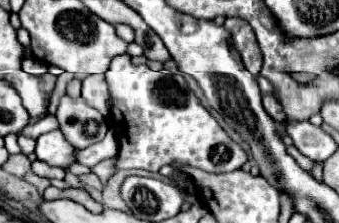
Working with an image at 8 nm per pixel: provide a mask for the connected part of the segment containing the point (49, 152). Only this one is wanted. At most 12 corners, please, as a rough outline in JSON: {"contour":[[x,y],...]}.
{"contour":[[61,130],[37,138],[37,158],[67,170],[75,148]]}

